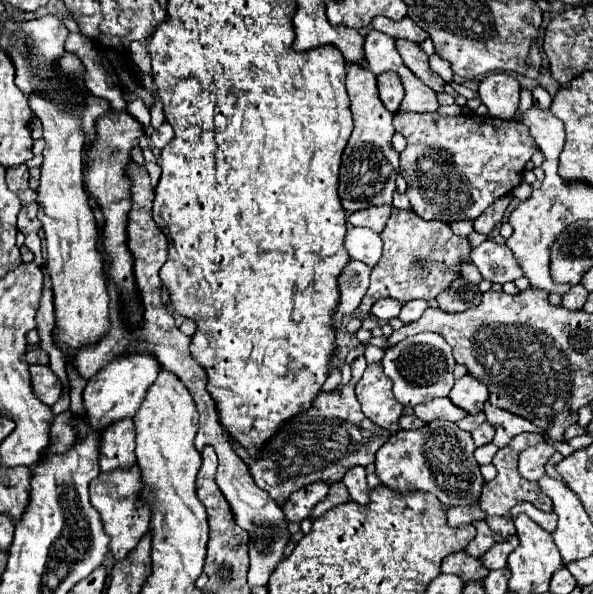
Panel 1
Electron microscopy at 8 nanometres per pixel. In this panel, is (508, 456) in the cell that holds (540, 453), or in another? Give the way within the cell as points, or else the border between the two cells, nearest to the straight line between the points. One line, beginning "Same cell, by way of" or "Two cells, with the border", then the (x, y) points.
Two cells, with the border (538, 482), (524, 479), (517, 470), (517, 462), (520, 453), (524, 449), (546, 440)

